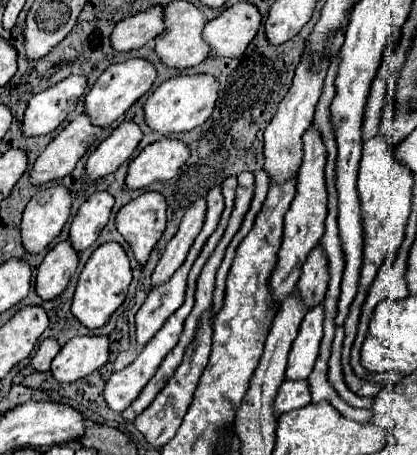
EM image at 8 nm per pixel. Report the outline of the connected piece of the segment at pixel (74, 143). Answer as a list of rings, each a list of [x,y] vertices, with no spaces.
[[[88,114],[76,116],[36,160],[30,172],[32,184],[44,184],[70,174],[88,148],[104,140],[104,132],[106,128],[92,124]]]

